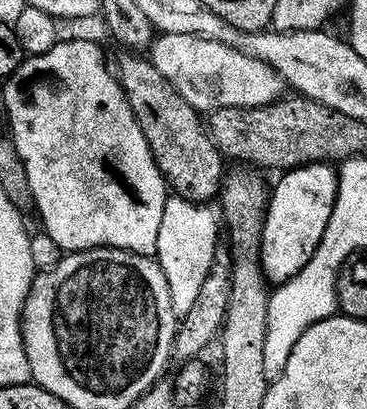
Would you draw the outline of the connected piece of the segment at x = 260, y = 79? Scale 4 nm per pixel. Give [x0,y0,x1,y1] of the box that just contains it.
[149,34,285,114]

